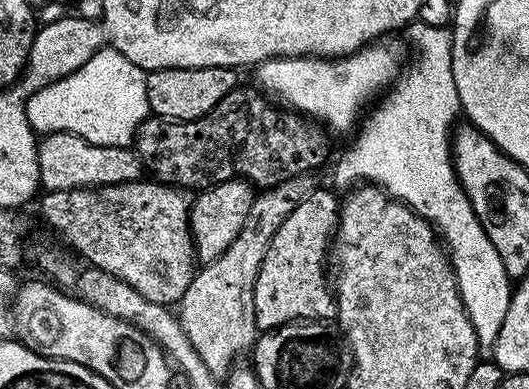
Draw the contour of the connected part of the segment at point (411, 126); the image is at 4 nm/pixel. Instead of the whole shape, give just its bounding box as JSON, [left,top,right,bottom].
[335,20,513,350]

